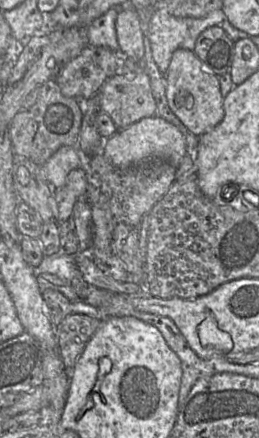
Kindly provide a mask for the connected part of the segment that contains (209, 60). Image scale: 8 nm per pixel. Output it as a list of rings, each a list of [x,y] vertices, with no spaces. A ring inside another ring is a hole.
[[[213,26],[199,35],[194,53],[206,70],[219,77],[230,73],[234,44],[221,26]]]

